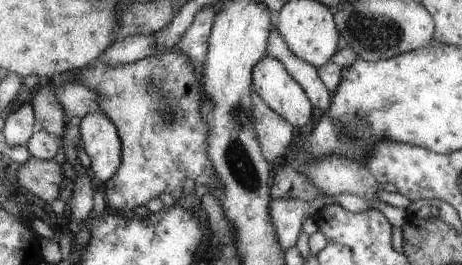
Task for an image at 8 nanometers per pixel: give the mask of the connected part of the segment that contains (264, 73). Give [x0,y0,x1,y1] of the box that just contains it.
[253,56,313,129]

